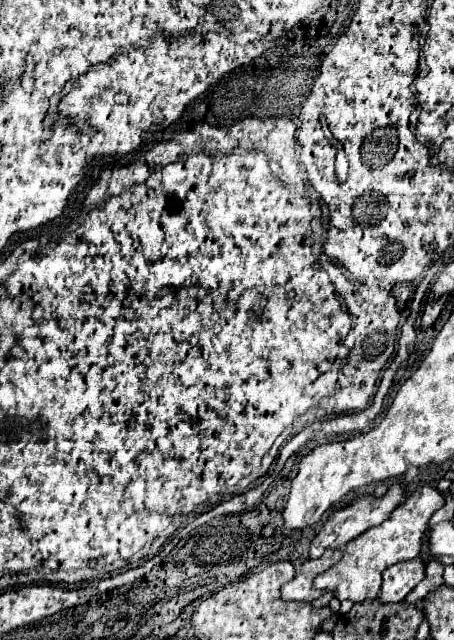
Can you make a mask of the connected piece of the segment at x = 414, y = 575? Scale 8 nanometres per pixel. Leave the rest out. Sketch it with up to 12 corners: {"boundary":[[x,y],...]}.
{"boundary":[[422,558],[384,570],[382,602],[402,602],[426,576]]}

